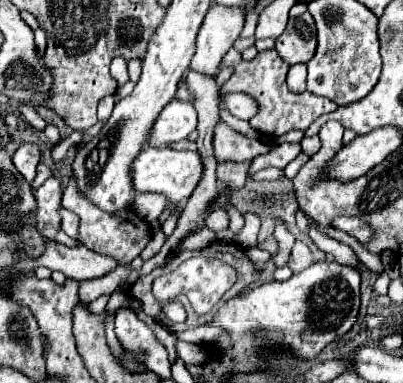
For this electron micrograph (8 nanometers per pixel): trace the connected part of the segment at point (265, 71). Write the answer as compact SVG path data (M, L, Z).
M231 49L225 59L221 61L221 67L231 67L233 73L231 77L223 83L221 87L221 93L231 93L231 91L241 91L241 93L247 93L251 95L253 99L257 99L259 103L259 111L257 115L249 121L249 125L267 135L267 137L281 137L289 131L295 131L295 129L301 129L305 131L319 115L323 113L331 113L337 109L337 105L325 97L317 97L317 95L311 95L309 91L305 95L293 95L289 89L287 89L287 83L285 83L285 75L289 71L289 65L277 55L275 49L269 49L269 51L261 51L255 59L251 61L243 61L239 51Z

